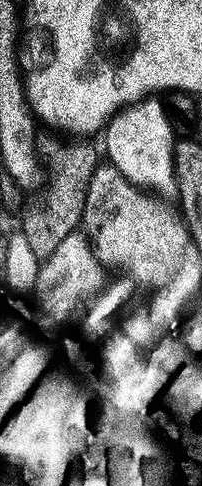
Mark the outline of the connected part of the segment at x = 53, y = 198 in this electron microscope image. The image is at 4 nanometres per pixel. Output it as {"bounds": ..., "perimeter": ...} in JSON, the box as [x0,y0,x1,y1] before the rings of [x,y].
{"bounds":[21,129,101,259],"perimeter":[[[41,129],[36,132],[36,153],[43,158],[46,183],[42,192],[43,198],[23,217],[21,232],[29,239],[29,247],[41,259],[46,259],[57,247],[65,235],[80,228],[85,211],[85,195],[93,171],[101,163],[96,149],[85,139],[70,139],[59,136],[56,132]]]}

